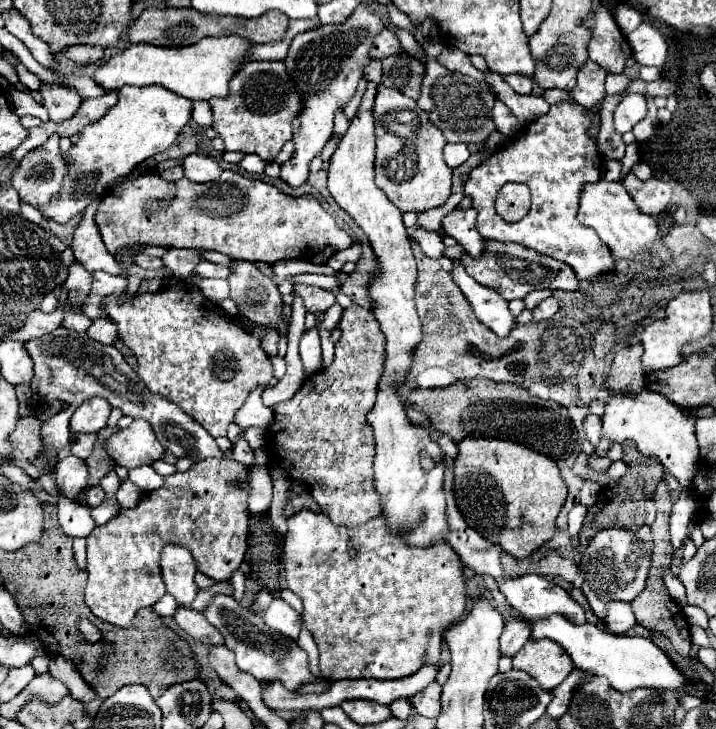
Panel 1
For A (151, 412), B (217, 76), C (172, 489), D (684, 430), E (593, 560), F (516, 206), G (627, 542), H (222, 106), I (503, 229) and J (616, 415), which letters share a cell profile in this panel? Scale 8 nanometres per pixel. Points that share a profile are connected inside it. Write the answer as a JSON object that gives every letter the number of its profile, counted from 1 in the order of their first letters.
{"A":1,"B":2,"C":3,"D":4,"E":5,"F":6,"G":5,"H":7,"I":8,"J":4}

